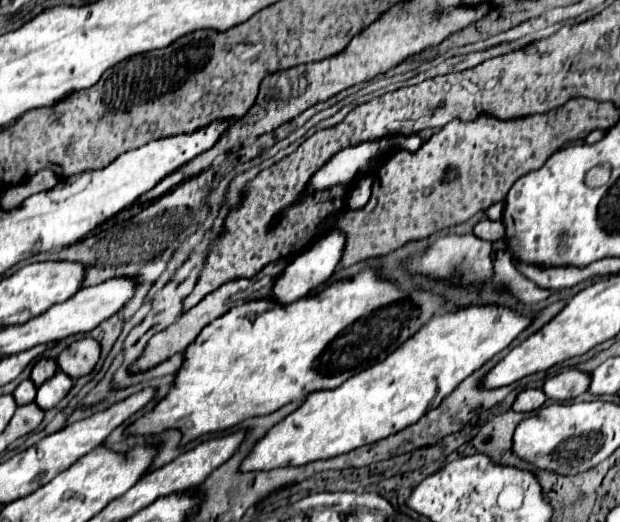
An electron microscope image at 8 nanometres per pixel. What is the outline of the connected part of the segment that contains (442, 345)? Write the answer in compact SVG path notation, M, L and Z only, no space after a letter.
M483 305L441 313L423 325L385 361L363 369L337 389L311 393L299 409L273 425L241 461L241 471L271 471L331 459L361 445L385 439L435 409L465 377L503 351L527 325L531 315L507 307Z

